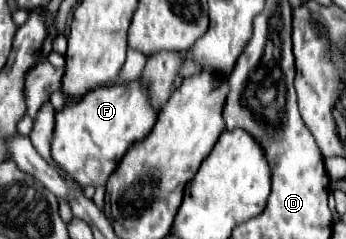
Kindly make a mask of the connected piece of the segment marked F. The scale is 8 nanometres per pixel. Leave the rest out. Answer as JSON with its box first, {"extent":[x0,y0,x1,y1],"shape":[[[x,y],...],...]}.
{"extent":[52,80,156,188],"shape":[[[140,80],[124,86],[98,88],[88,92],[78,104],[58,110],[54,116],[52,160],[80,186],[104,188],[110,174],[116,170],[128,146],[148,136],[156,122],[156,112],[150,106],[148,90]]]}

